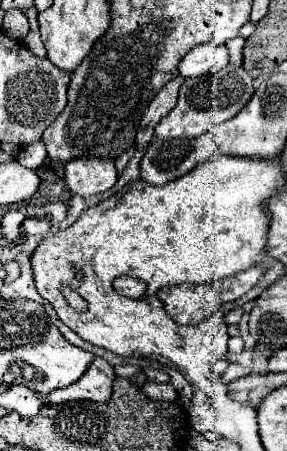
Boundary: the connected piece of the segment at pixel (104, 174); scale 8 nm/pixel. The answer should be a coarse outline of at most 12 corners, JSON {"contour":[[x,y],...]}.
{"contour":[[74,159],[64,167],[72,195],[90,197],[114,187],[110,159]]}

